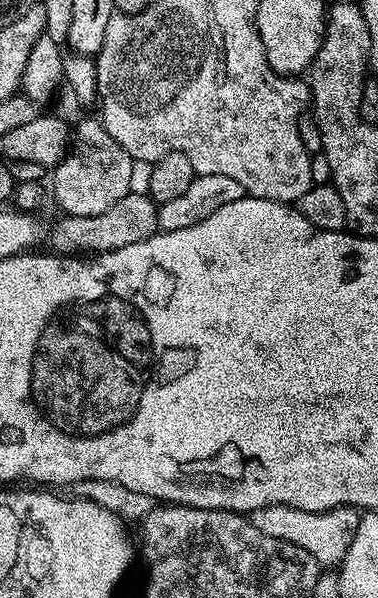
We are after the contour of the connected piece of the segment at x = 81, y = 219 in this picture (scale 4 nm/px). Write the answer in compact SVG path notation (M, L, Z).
M128 193L117 202L117 205L100 212L98 216L59 217L59 222L52 226L48 234L48 242L55 246L62 256L93 256L103 254L116 248L124 248L128 244L142 242L150 238L159 229L158 206L147 194Z

